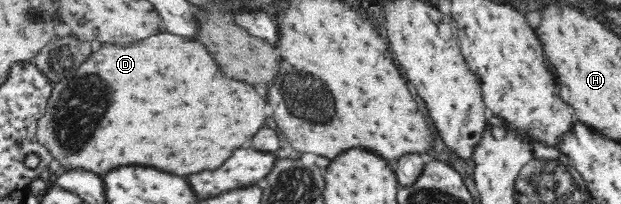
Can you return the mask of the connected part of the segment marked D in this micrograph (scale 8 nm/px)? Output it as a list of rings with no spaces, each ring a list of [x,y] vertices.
[[[164,31],[129,44],[103,43],[102,47],[98,51],[92,52],[90,57],[87,57],[85,62],[70,77],[55,82],[47,104],[46,115],[39,121],[37,134],[39,142],[48,149],[66,172],[84,170],[100,177],[106,177],[118,167],[142,165],[142,167],[154,167],[154,169],[176,173],[176,175],[190,175],[190,173],[202,173],[202,171],[218,169],[226,159],[230,159],[230,155],[236,149],[244,147],[256,135],[256,131],[264,125],[264,119],[266,119],[264,105],[266,103],[268,100],[264,101],[262,97],[258,97],[258,93],[250,85],[224,77],[218,71],[216,61],[212,59],[212,55],[202,41],[186,41],[182,36],[178,37],[176,34]]]

